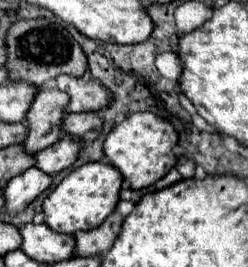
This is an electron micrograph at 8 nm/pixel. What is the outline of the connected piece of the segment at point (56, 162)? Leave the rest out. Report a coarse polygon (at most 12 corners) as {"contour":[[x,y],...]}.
{"contour":[[63,134],[35,154],[35,166],[53,174],[73,166],[81,140]]}

